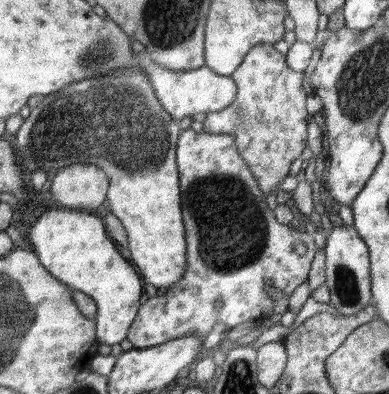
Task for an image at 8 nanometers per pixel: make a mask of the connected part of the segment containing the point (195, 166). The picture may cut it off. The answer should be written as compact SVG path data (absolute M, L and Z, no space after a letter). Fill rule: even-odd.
M188 127L181 131L177 140L176 162L185 226L187 267L182 278L169 286L166 294L149 298L146 304L140 306L126 335L126 339L139 349L190 335L204 339L218 323L234 329L244 322L265 319L270 316L274 306L267 286L274 287L276 292L284 295L292 295L309 277L311 262L318 250L313 237L306 231L292 229L290 224L280 224L276 220L275 213L266 204L266 194L259 189L246 161L239 155L232 135L196 132ZM298 240L306 245L304 255L297 254L294 249ZM218 301L222 306L216 309Z

